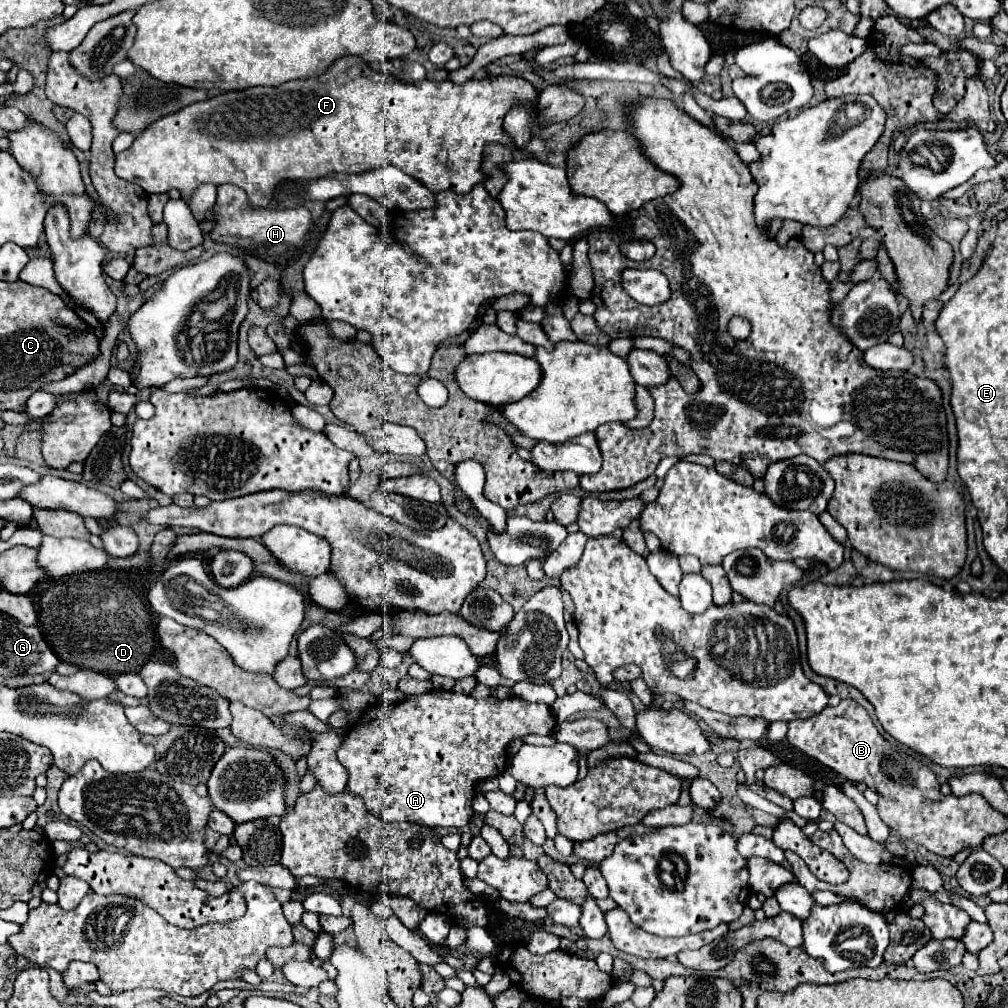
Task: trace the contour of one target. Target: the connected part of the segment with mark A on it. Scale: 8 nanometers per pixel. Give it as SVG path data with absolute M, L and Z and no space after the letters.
M429 691L411 695L405 703L385 703L363 713L363 721L349 729L339 747L339 763L349 773L347 791L361 795L365 807L385 821L413 821L429 827L461 829L469 823L473 809L473 789L481 779L497 777L507 767L505 747L529 733L551 735L557 721L551 709L543 703L529 703L521 697L509 699L475 699L471 695L457 695L451 691Z

